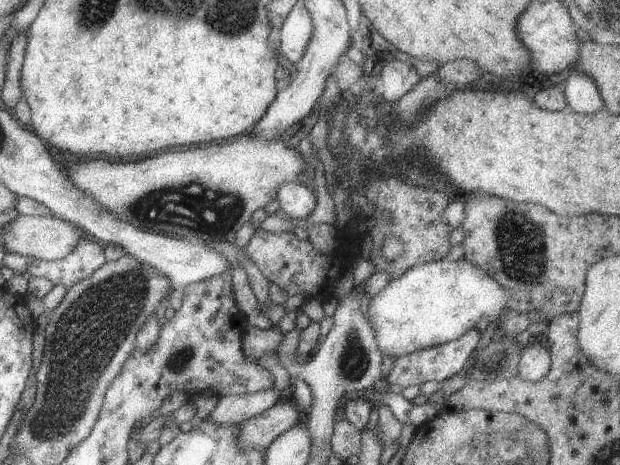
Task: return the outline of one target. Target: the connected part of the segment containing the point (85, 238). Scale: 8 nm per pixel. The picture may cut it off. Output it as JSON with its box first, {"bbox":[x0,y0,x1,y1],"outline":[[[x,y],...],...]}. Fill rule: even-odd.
{"bbox":[26,235,105,289],"outline":[[[83,235],[63,258],[54,261],[29,259],[26,272],[33,277],[46,278],[54,285],[63,285],[67,289],[74,282],[91,275],[105,261],[103,245],[88,235]]]}

